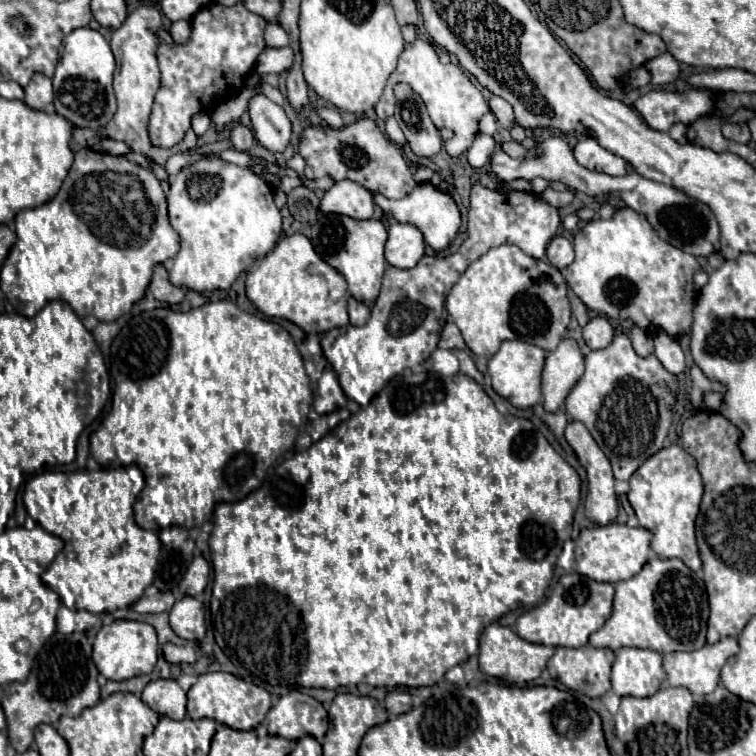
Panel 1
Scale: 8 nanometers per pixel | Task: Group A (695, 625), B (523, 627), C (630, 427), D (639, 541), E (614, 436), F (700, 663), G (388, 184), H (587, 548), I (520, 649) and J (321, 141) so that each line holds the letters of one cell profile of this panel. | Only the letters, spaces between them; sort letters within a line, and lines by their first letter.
A
B
C E
D H
F
G J
I

